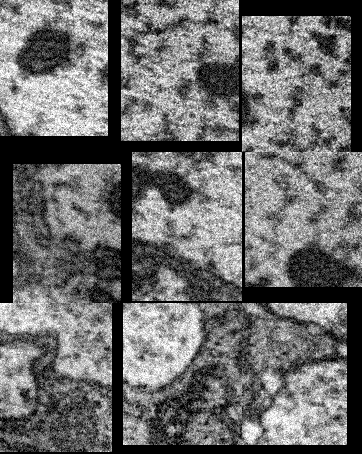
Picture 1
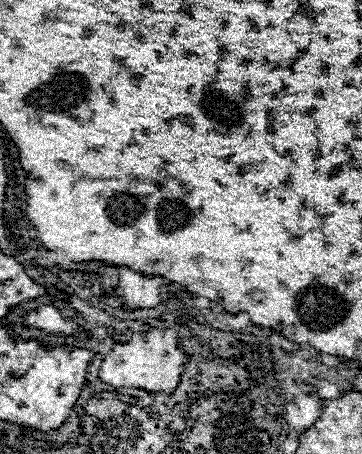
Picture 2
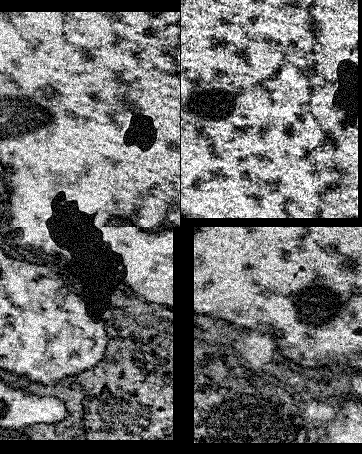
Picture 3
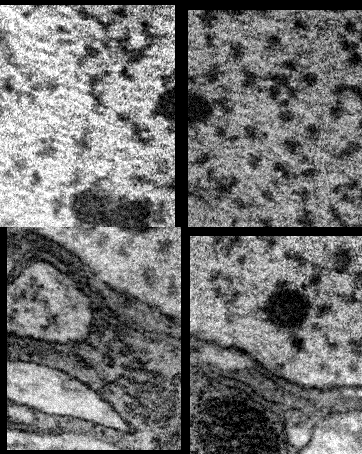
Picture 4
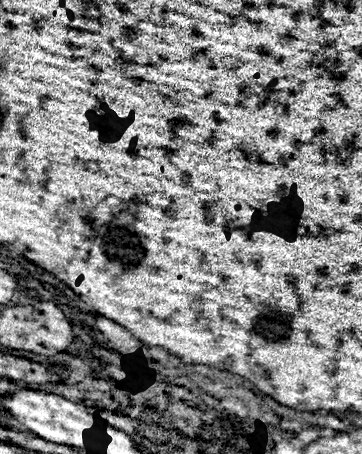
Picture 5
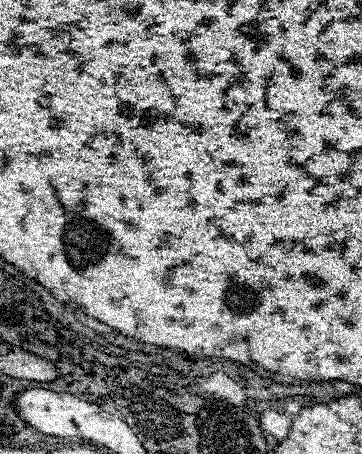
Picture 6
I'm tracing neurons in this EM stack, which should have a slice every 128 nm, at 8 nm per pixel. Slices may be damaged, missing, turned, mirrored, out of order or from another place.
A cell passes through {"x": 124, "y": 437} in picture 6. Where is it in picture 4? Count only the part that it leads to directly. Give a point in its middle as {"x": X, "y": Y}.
{"x": 34, "y": 385}

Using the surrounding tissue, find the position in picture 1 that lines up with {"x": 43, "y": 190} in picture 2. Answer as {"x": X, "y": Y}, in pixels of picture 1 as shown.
{"x": 40, "y": 183}

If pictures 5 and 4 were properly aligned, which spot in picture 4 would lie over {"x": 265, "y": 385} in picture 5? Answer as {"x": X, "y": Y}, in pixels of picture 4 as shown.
{"x": 275, "y": 370}

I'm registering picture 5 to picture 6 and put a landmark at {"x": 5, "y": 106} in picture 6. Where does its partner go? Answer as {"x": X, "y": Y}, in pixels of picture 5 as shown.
{"x": 48, "y": 116}

